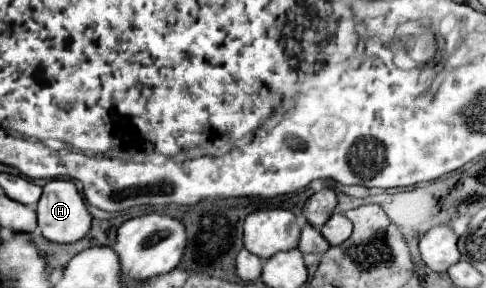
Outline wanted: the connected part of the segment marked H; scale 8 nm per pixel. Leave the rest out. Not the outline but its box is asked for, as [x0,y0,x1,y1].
[36,179,92,243]

